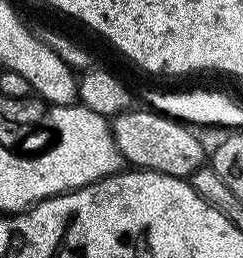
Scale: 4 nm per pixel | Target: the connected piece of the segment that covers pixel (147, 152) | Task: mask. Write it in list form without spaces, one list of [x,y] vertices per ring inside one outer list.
[[[154,110],[135,111],[122,112],[110,121],[115,144],[128,165],[166,176],[190,178],[198,168],[208,163],[208,149],[203,149],[202,142],[190,132],[192,129],[186,123],[160,115]]]

